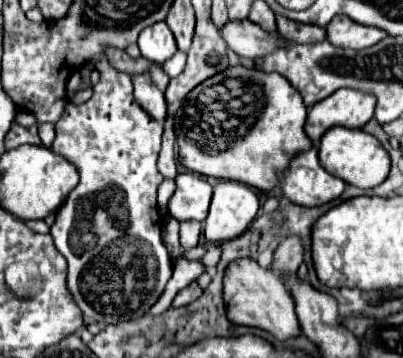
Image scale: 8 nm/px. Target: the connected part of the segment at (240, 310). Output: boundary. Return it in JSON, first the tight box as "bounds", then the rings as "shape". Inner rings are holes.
{"bounds":[223,258,301,340],"shape":[[[237,258],[227,264],[223,276],[223,298],[225,298],[227,318],[233,324],[267,330],[277,340],[287,340],[301,334],[299,320],[295,314],[295,304],[287,286],[271,268],[259,266],[259,262],[253,258]]]}

